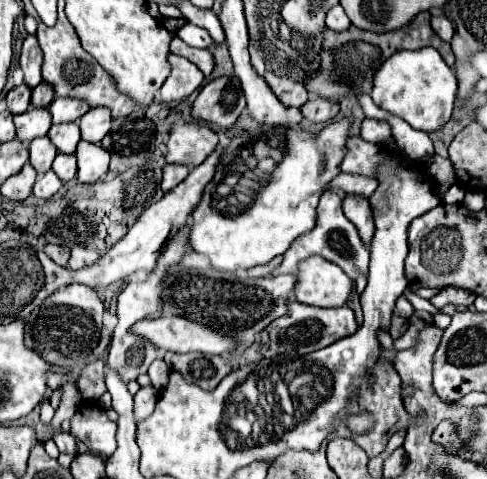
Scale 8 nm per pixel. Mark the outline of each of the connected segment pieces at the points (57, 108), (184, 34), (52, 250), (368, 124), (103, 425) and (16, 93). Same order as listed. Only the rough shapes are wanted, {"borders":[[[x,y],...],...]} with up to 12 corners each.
{"borders":[[[55,98],[53,124],[79,120],[89,110],[85,100]],[[189,22],[177,36],[195,48],[209,48],[213,40],[203,28]],[[45,246],[45,254],[59,266],[67,266],[69,246]],[[365,118],[361,138],[385,144],[391,138],[391,126],[383,120]],[[91,402],[71,418],[71,434],[109,458],[117,424]],[[21,84],[7,94],[13,114],[25,112],[31,104],[31,88]]]}

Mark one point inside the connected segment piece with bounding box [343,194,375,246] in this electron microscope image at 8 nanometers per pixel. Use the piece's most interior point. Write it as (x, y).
(357, 209)

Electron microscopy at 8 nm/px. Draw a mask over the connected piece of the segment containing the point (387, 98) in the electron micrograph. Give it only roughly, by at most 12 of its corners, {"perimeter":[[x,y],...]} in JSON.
{"perimeter":[[435,48],[397,52],[373,102],[423,132],[441,130],[457,96]]}

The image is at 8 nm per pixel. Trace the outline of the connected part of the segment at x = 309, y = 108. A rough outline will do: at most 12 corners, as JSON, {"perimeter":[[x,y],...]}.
{"perimeter":[[313,96],[301,112],[309,122],[329,122],[339,114],[335,100]]}

